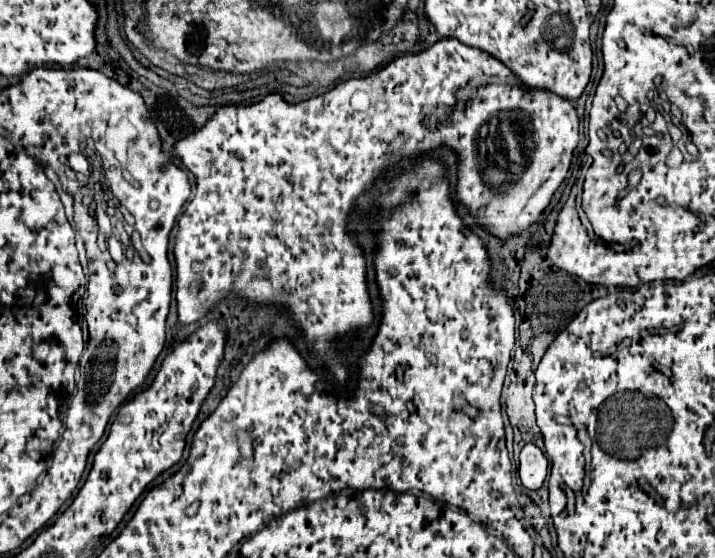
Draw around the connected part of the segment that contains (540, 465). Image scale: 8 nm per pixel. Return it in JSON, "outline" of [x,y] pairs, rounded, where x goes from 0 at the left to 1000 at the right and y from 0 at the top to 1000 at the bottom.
{"outline":[[[744,794],[733,797],[724,819],[724,851],[730,869],[736,876],[755,876],[764,858],[764,848],[766,848],[766,823],[761,819],[761,812]]]}

